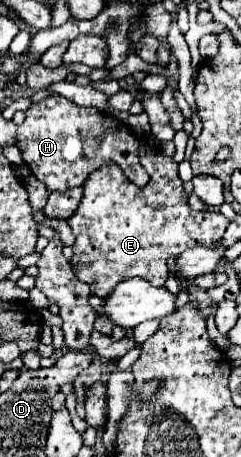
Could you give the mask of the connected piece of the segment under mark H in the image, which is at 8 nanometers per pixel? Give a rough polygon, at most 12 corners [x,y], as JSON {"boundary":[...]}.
{"boundary":[[58,93],[28,107],[16,147],[48,191],[116,163],[150,179],[126,123]]}

